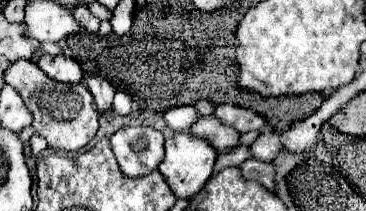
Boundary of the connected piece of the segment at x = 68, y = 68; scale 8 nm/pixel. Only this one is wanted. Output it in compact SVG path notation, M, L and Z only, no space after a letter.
M43 54L37 62L37 66L53 80L57 82L67 82L67 84L77 84L83 78L83 70L79 66L77 60L59 54L59 56L51 56L51 54Z

